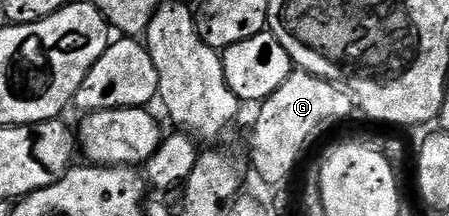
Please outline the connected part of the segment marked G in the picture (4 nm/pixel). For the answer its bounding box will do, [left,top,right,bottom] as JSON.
[247,69,354,187]

